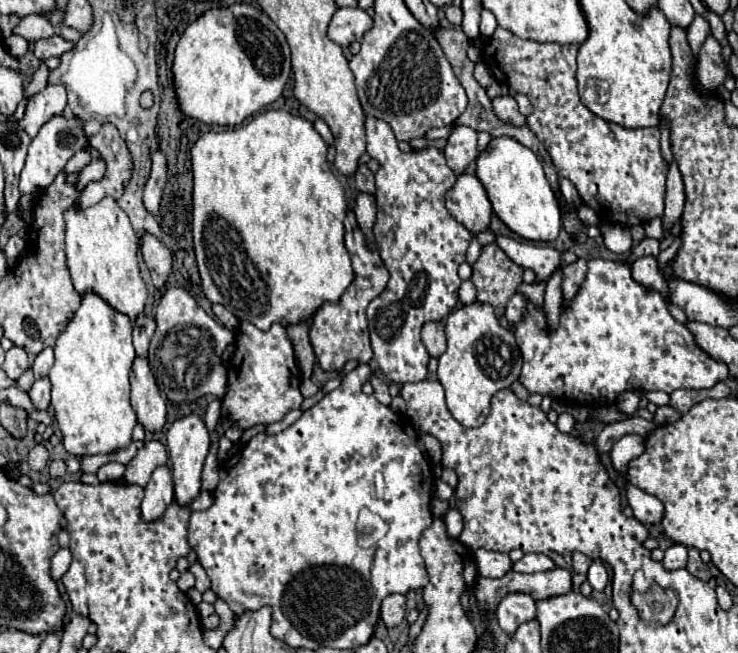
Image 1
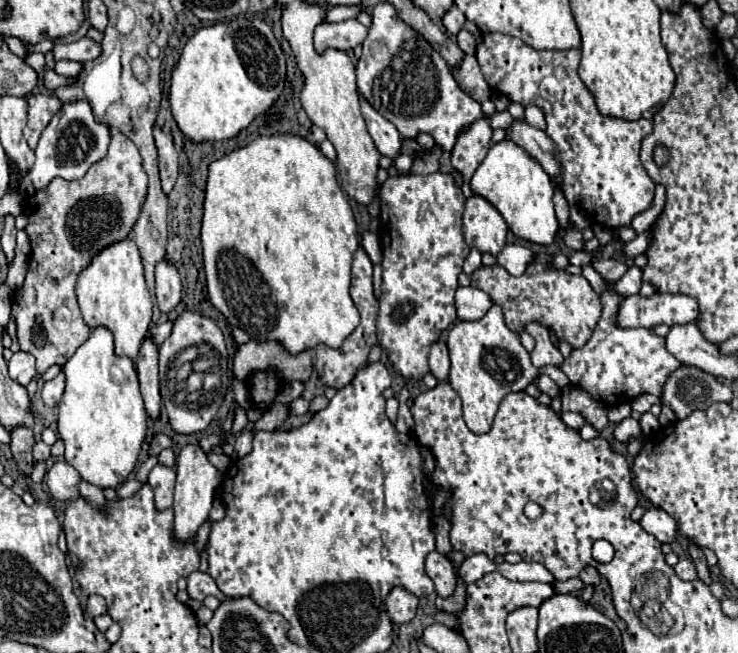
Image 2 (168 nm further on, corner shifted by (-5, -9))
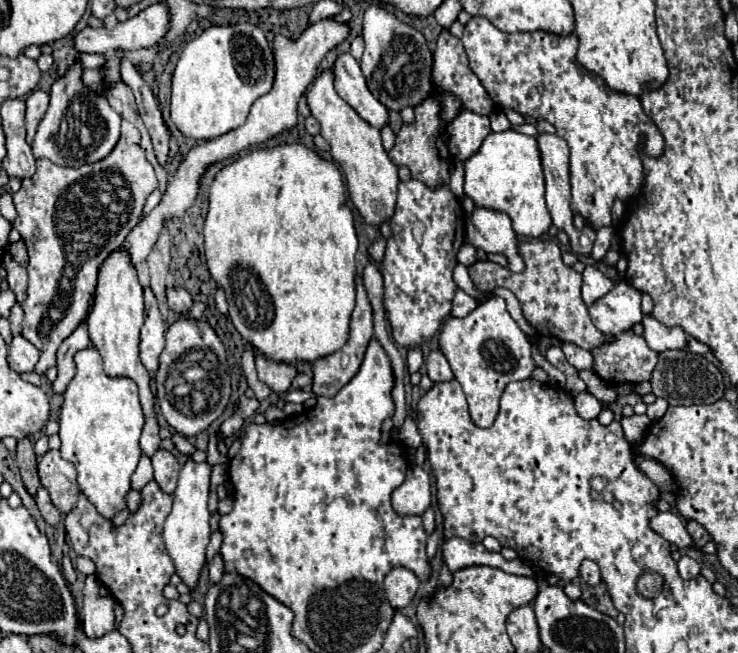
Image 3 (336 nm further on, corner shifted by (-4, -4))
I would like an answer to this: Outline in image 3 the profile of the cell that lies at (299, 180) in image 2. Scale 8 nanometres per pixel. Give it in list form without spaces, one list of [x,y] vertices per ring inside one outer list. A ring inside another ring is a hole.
[[[284,144],[270,150],[252,150],[246,156],[234,160],[232,164],[224,166],[212,188],[210,188],[210,208],[204,222],[204,246],[206,246],[206,260],[212,278],[226,290],[228,298],[228,312],[232,318],[234,328],[240,332],[240,336],[252,344],[256,350],[260,350],[266,358],[276,362],[314,362],[322,356],[328,356],[342,348],[350,336],[350,314],[354,310],[354,296],[356,296],[356,250],[358,250],[358,238],[354,230],[354,218],[350,208],[346,206],[346,190],[342,182],[340,170],[332,164],[320,158],[314,150],[308,150],[304,144]]]

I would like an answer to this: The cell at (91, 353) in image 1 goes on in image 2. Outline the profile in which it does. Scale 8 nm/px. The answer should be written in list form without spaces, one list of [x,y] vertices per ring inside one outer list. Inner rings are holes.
[[[97,327],[63,365],[63,373],[65,393],[59,401],[59,437],[65,443],[65,459],[87,483],[115,489],[133,471],[147,433],[147,413],[133,361],[115,355],[113,333]]]

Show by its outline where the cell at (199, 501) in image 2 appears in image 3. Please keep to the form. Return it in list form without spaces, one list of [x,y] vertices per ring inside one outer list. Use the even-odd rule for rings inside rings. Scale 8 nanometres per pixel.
[[[188,460],[180,470],[178,488],[174,492],[174,506],[164,524],[166,552],[170,554],[170,558],[176,566],[176,574],[190,588],[190,592],[194,592],[198,586],[200,572],[206,564],[206,548],[208,548],[210,534],[212,534],[210,510],[208,510],[208,486],[210,486],[210,466],[206,462],[196,464],[192,460]]]

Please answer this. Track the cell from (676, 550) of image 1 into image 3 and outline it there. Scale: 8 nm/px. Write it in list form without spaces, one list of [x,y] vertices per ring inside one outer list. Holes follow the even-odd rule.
[[[682,556],[678,560],[678,572],[684,580],[690,580],[690,578],[696,578],[700,574],[700,564],[696,560],[692,560],[690,556]]]

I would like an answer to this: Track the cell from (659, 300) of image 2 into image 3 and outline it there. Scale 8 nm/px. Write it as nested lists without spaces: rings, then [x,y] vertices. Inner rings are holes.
[[[618,282],[606,296],[588,306],[594,326],[604,334],[626,332],[634,324],[642,322],[640,292],[628,282]]]

